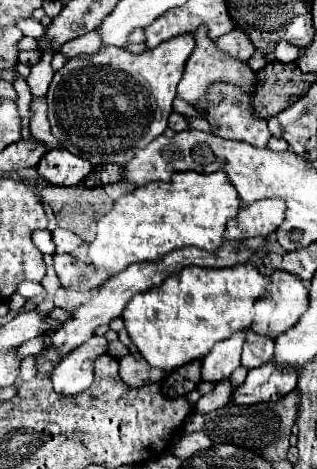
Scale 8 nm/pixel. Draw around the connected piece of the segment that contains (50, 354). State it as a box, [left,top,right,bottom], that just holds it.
[38,239,264,373]

